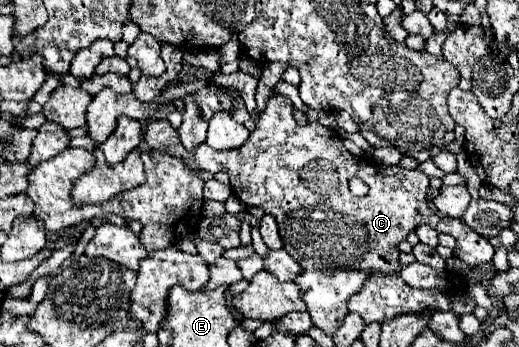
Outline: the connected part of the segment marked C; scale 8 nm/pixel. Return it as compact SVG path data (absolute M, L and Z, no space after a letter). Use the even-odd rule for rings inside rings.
M276 94L270 96L264 112L260 114L260 120L250 134L250 138L240 146L224 152L216 152L206 142L196 146L194 152L188 152L184 144L180 144L180 138L176 136L176 128L166 118L154 120L148 124L144 132L144 140L152 150L162 150L170 156L176 156L182 162L194 162L202 170L216 174L216 170L224 170L230 176L232 192L238 200L242 200L246 206L260 206L266 214L274 214L280 236L284 242L284 250L300 262L302 270L336 270L336 268L360 268L366 272L382 272L382 274L394 274L401 269L399 261L400 251L398 244L414 232L420 224L432 226L436 232L450 234L456 238L456 256L466 262L468 266L480 266L484 262L492 262L494 246L482 238L480 234L472 232L468 224L464 224L460 218L440 218L426 206L426 192L428 192L428 176L420 170L406 170L402 166L384 166L368 156L354 156L350 154L336 130L326 128L318 122L308 122L300 126L294 118L294 104L288 96ZM356 176L364 180L370 186L370 192L362 198L356 198L348 190L348 180Z

